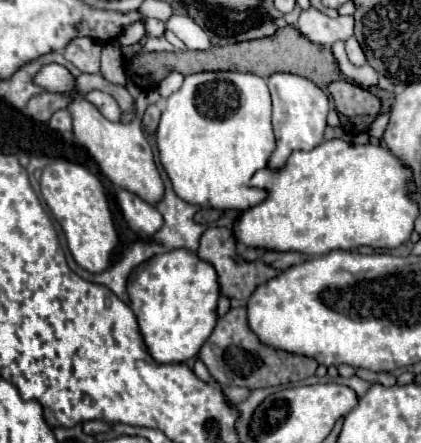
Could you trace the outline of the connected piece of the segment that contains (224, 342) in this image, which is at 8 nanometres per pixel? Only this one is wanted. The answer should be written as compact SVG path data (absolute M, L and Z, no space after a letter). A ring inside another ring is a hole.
M246 307L230 309L224 317L218 319L212 335L204 343L204 351L200 351L198 357L206 363L210 375L220 385L232 383L232 385L240 385L240 387L248 387L248 389L276 387L280 383L286 385L286 383L294 383L296 377L298 377L298 381L302 381L302 379L314 375L316 367L318 367L318 363L310 357L294 355L294 353L264 345L248 325ZM264 377L266 377L266 385L264 385ZM280 377L282 377L282 381L280 381Z

